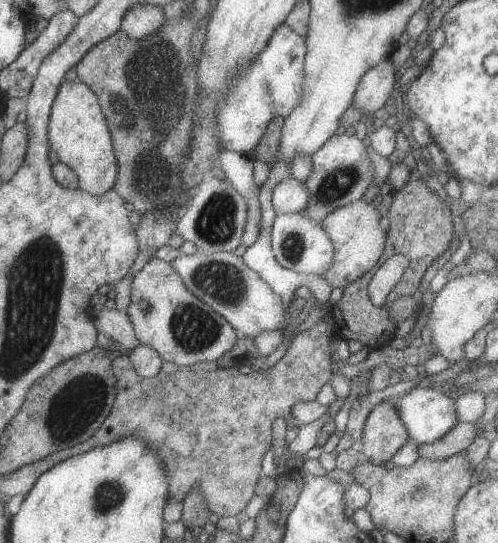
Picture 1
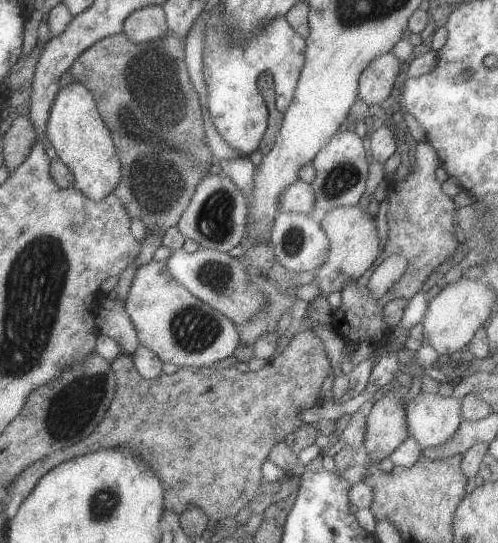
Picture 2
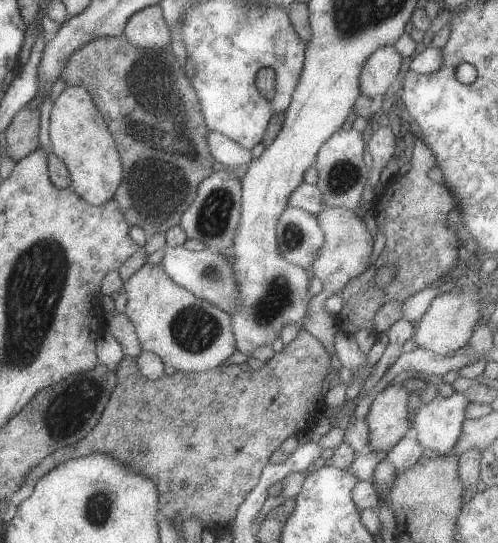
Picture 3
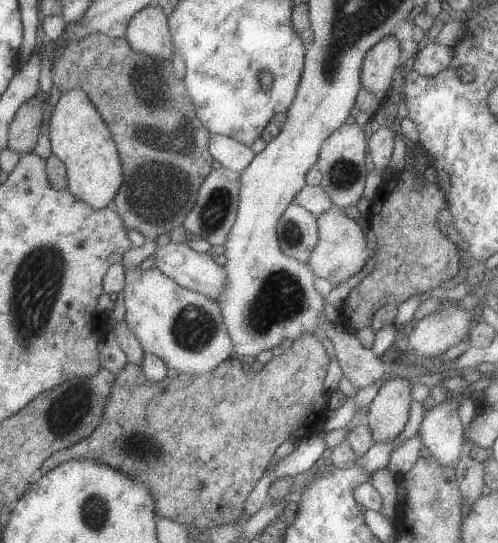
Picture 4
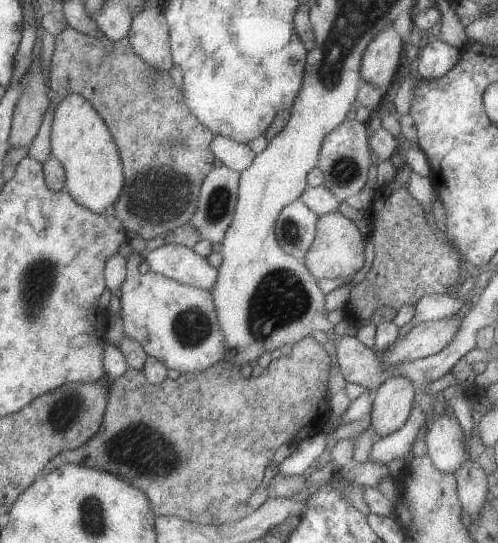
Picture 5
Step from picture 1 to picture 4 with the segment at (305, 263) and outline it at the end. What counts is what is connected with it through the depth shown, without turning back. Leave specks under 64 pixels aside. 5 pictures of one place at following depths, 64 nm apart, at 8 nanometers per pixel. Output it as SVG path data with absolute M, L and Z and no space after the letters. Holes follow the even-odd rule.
M293 202L280 217L277 233L280 248L286 256L308 263L319 241L317 215Z

